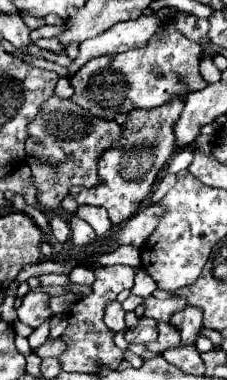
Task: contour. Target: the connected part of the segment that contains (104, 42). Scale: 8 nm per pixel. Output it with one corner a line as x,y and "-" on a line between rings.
140,16
136,20
114,24
110,30
80,42
80,52
68,66
68,78
72,78
74,72
78,72
82,64
86,64
92,58
98,58
104,54
118,54
118,52
126,52
128,48
144,46
152,36
152,32
160,28
160,24
162,22
158,16

